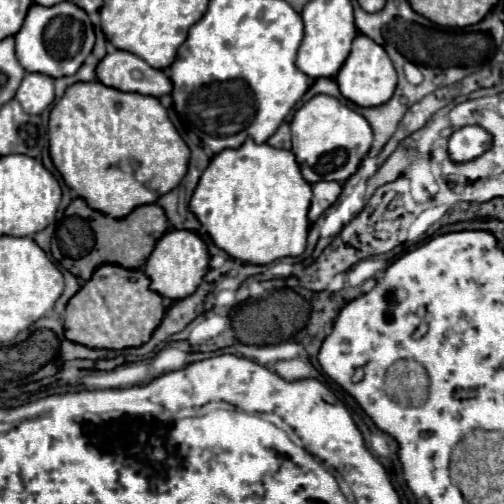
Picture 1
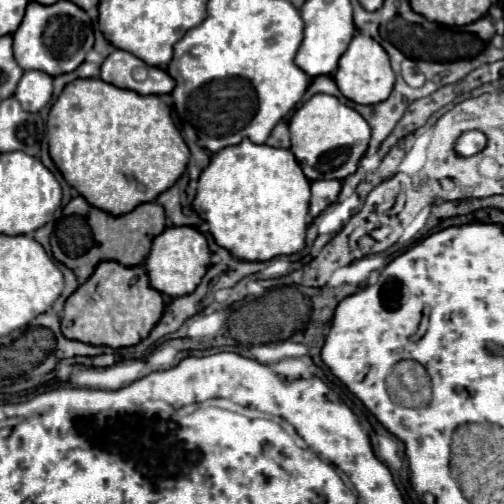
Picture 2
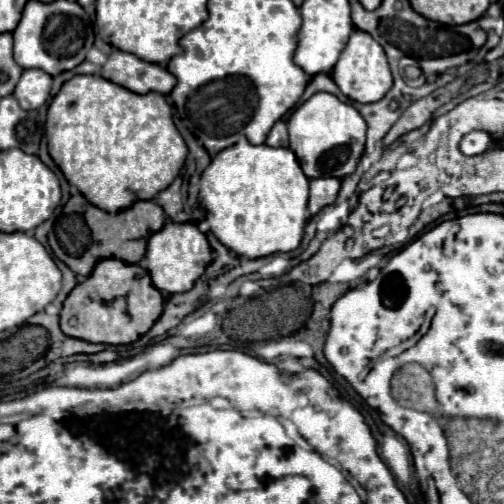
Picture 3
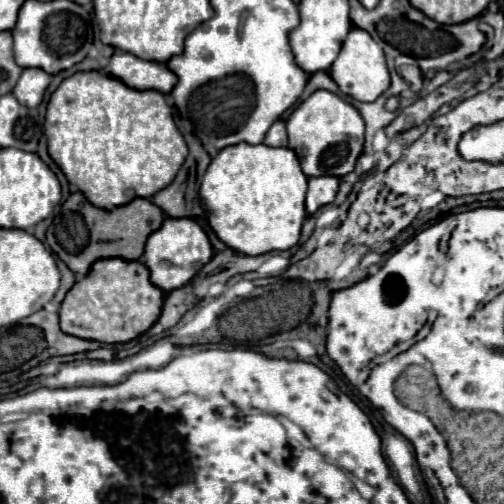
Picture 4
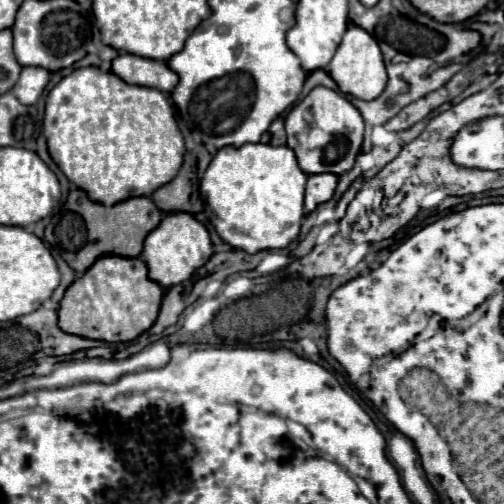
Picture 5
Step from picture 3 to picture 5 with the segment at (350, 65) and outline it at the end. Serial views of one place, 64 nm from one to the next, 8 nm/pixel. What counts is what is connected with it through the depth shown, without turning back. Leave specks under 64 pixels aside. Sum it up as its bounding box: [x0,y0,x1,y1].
[328,24,386,100]

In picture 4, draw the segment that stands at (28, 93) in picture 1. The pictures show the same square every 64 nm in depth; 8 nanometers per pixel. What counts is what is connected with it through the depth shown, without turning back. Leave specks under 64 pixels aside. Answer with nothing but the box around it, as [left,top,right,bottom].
[12,68,50,108]

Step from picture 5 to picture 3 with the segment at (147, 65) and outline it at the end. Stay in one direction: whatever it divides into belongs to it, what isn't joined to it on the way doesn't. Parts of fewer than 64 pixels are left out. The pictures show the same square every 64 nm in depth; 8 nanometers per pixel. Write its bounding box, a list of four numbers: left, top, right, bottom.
[102,50,176,94]

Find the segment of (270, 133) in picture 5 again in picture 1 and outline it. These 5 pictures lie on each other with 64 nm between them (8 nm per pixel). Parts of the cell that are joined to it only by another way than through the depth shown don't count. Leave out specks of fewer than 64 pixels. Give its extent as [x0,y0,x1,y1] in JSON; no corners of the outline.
[268,122,290,150]

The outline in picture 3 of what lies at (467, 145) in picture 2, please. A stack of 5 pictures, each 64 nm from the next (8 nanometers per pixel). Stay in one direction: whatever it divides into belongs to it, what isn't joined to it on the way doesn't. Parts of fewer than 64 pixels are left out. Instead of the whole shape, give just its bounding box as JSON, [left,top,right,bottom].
[460,130,492,156]

